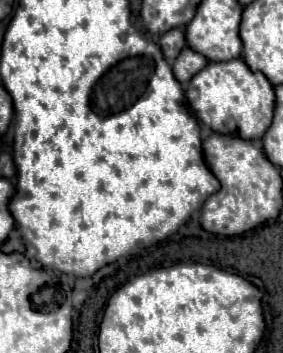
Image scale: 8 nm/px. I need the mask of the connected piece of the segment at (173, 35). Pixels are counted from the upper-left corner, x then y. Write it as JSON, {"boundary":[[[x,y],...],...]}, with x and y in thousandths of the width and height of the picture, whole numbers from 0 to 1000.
{"boundary":[[[615,76],[608,88],[587,88],[565,105],[565,133],[580,144],[580,161],[608,178],[629,150],[657,133],[657,82],[650,76]]]}

